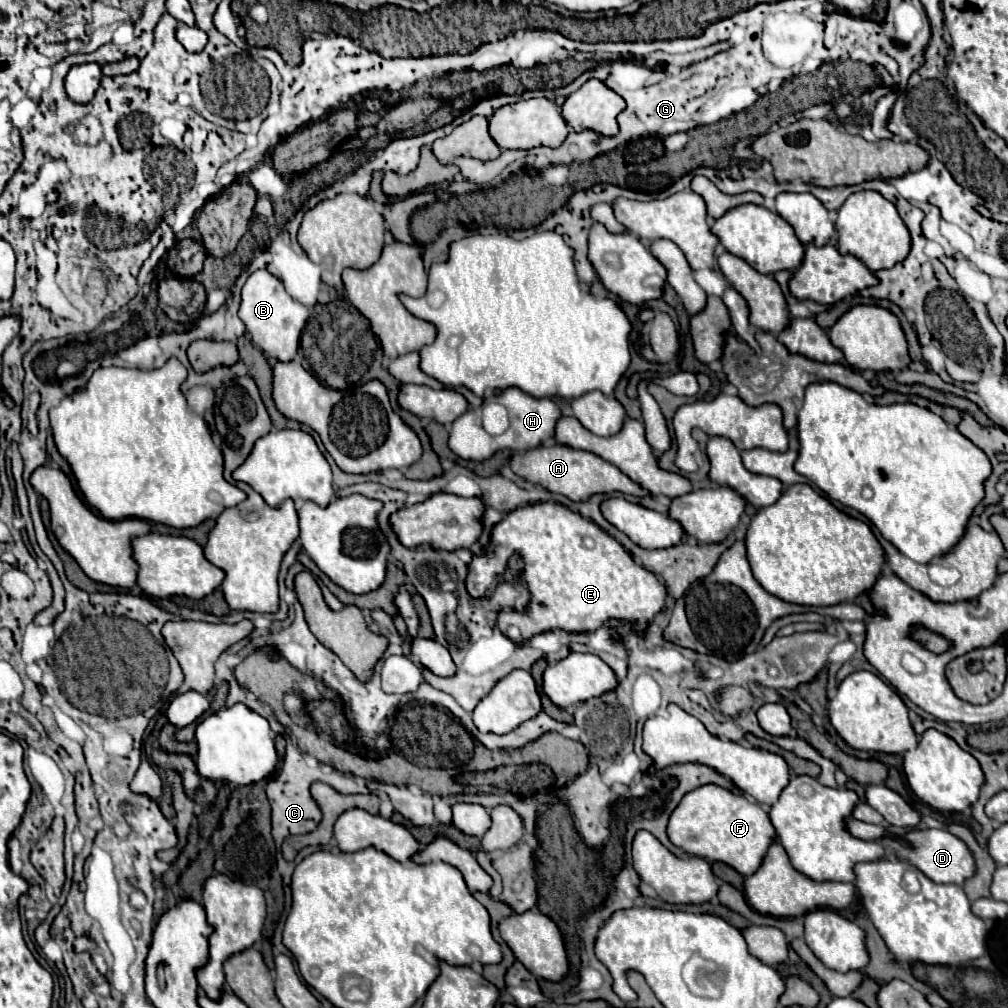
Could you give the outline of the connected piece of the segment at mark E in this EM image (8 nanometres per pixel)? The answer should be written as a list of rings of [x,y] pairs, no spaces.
[[[555,502],[517,508],[495,526],[493,542],[489,538],[483,552],[473,554],[473,562],[469,564],[469,594],[487,594],[495,576],[501,576],[505,570],[507,562],[503,554],[505,558],[519,554],[525,560],[525,580],[531,592],[531,600],[523,612],[507,610],[498,615],[498,628],[513,642],[525,642],[547,630],[589,632],[609,618],[647,624],[665,604],[667,590],[653,572],[635,564],[623,546],[595,522]]]

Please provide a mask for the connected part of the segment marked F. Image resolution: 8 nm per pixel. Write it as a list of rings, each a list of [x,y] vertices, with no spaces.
[[[713,784],[695,788],[695,792],[689,792],[679,802],[679,808],[671,814],[667,834],[669,840],[689,856],[725,862],[743,876],[757,872],[767,848],[777,838],[769,814],[757,802],[749,802],[745,796],[727,792],[725,788],[715,788]]]

